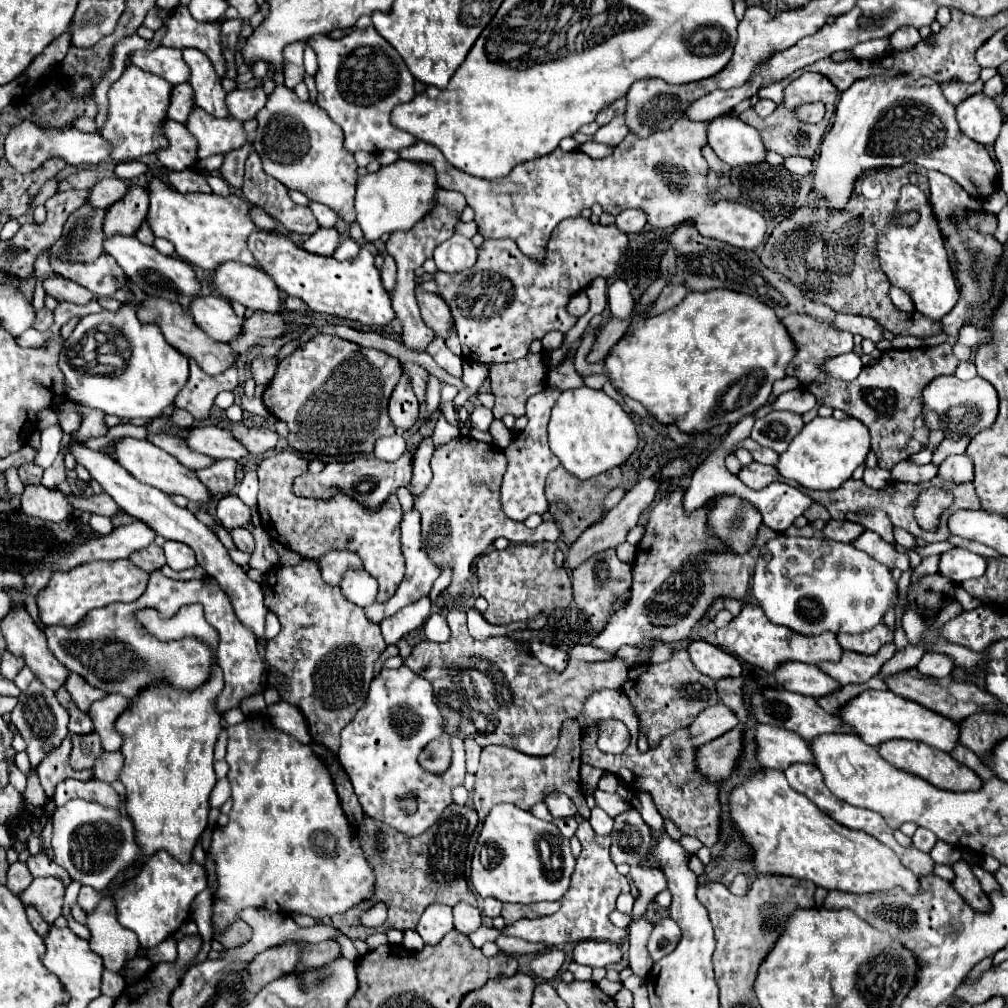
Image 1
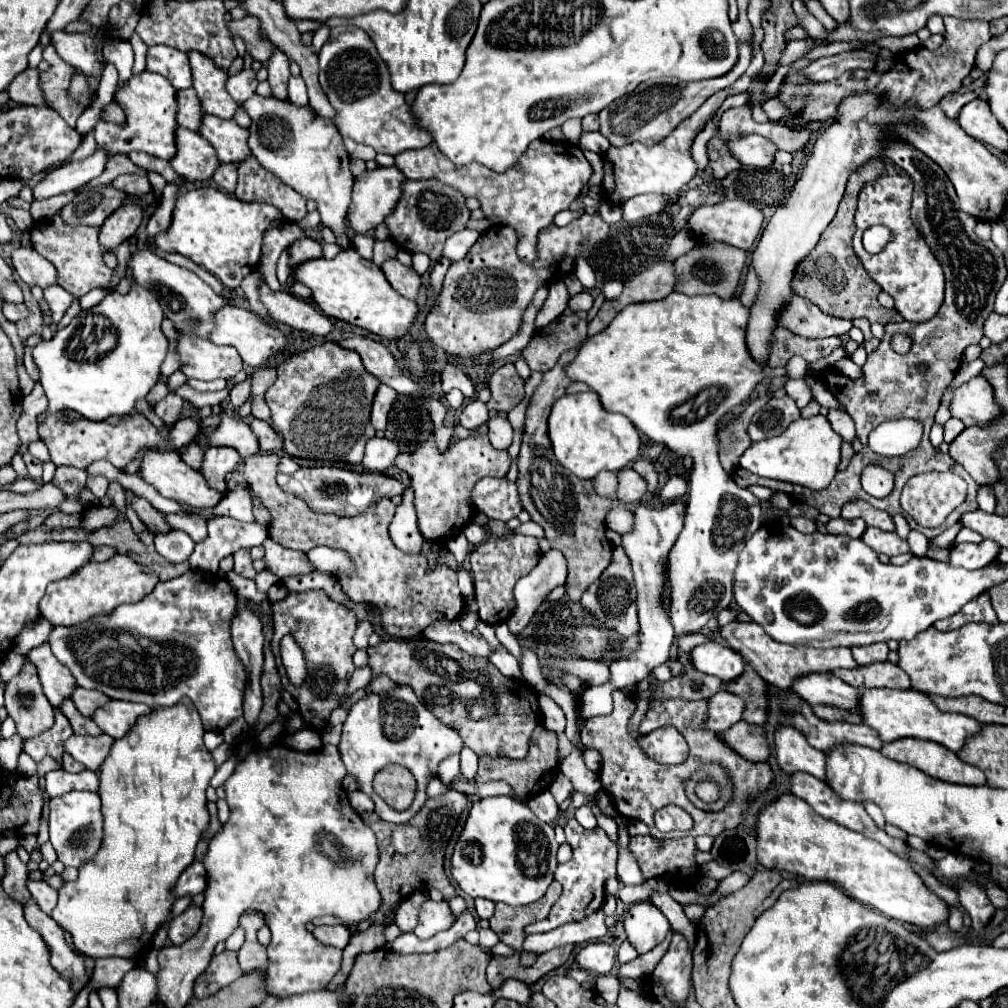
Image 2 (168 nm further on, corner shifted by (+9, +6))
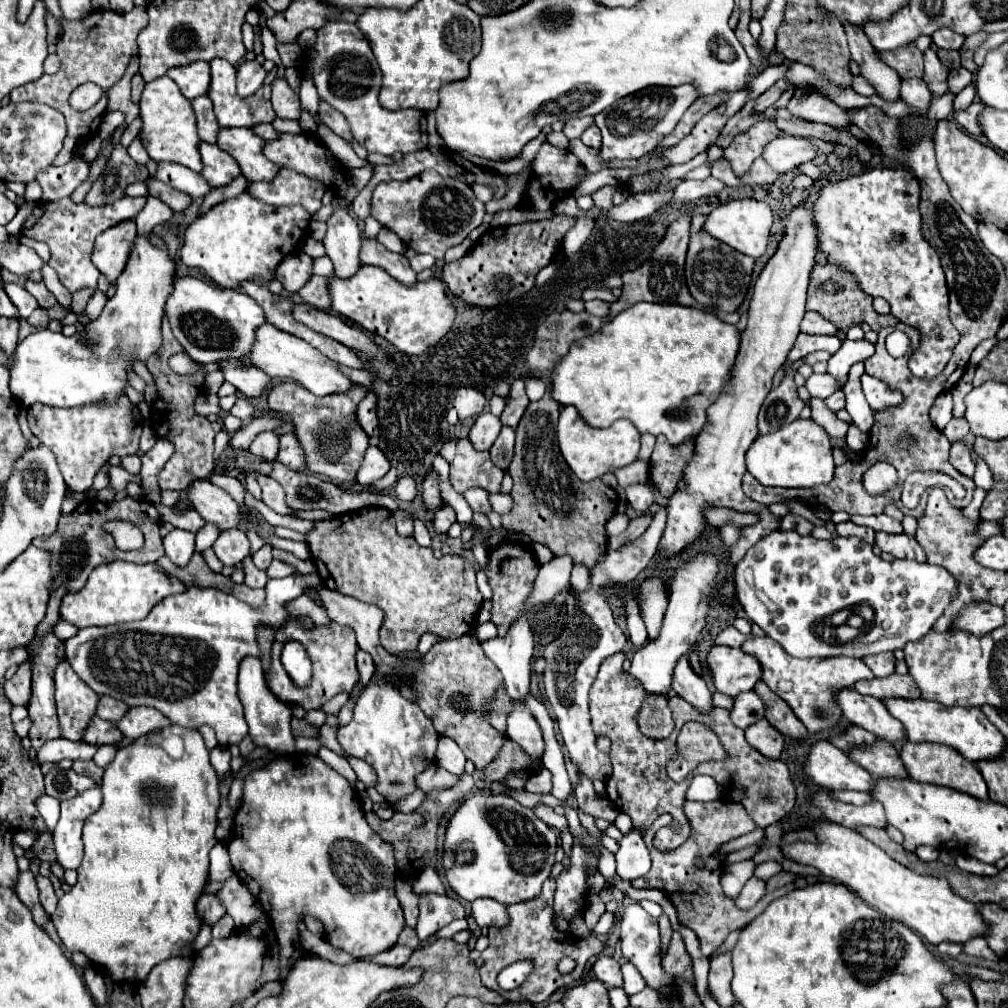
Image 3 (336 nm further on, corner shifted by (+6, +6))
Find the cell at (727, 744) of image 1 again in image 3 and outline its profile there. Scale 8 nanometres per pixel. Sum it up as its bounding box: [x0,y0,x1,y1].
[745,718,785,758]

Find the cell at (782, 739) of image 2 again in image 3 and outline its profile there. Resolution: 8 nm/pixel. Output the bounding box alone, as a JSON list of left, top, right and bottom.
[805,742,875,794]

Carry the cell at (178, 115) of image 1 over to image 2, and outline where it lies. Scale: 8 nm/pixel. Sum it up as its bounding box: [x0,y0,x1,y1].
[176,88,202,132]

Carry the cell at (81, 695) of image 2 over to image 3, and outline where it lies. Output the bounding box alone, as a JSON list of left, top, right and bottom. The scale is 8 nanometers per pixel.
[97,696,129,722]

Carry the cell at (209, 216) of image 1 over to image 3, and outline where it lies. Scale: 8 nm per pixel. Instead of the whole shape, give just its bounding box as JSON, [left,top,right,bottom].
[181,192,311,288]

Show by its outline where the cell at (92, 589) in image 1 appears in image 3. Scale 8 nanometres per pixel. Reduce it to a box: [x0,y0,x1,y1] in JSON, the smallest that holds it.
[61,560,187,628]

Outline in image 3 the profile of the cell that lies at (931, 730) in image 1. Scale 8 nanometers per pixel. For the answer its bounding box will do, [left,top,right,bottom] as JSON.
[885,700,1007,760]

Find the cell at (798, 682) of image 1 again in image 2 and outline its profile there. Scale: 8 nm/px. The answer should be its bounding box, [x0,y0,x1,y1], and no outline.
[794,672,858,708]

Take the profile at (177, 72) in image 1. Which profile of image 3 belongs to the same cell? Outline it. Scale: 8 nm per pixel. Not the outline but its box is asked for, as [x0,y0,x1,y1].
[167,62,211,100]

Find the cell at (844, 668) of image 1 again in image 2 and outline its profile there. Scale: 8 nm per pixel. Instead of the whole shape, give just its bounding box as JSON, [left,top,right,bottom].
[834,662,910,690]

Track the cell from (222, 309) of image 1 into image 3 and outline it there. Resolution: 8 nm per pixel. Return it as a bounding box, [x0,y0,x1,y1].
[249,324,353,396]

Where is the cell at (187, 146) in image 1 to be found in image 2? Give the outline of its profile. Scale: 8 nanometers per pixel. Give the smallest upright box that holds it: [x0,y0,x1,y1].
[170,126,220,180]

